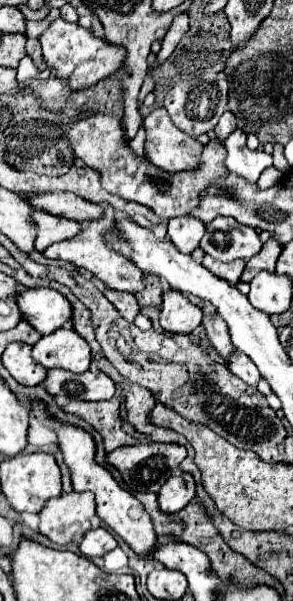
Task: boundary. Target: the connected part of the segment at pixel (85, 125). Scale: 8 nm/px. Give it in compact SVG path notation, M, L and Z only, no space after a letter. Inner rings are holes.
M92 115L86 117L68 131L66 135L70 139L70 145L88 167L102 173L102 187L126 201L136 201L140 205L150 207L158 217L172 219L178 215L186 215L194 209L194 205L200 203L202 193L214 189L216 179L228 177L228 169L224 165L226 161L226 147L224 143L216 141L214 135L210 135L210 143L202 151L200 165L192 171L180 171L180 173L164 173L162 169L156 169L148 157L138 157L130 149L130 141L124 137L124 127L116 117L110 115Z

